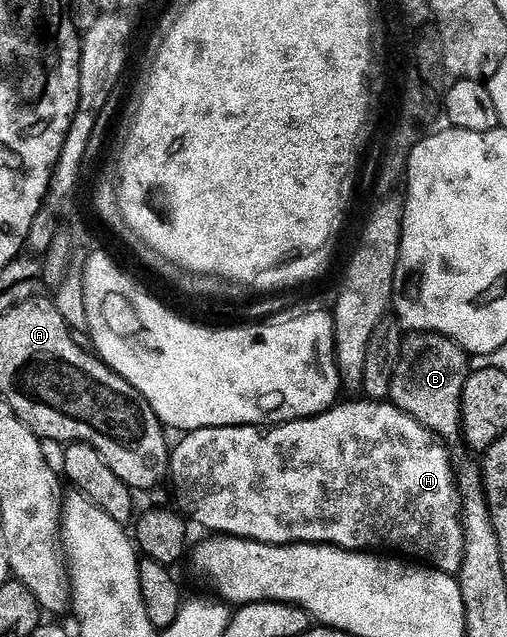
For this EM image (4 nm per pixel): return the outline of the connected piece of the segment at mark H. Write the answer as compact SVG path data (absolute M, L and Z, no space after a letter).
M365 397L359 398L359 403L339 402L324 412L323 415L313 415L310 419L297 419L291 423L279 423L277 427L263 430L261 427L205 427L195 431L185 432L177 444L173 444L170 453L169 482L174 482L174 495L178 498L177 510L191 524L199 523L207 527L207 532L219 535L235 535L241 539L251 539L261 543L308 543L311 542L310 522L318 515L319 536L326 537L330 531L330 519L347 519L338 527L337 542L347 548L374 549L378 539L386 547L402 557L409 557L422 565L429 565L433 570L443 571L446 575L457 576L465 557L465 537L462 528L463 500L460 491L454 488L454 467L450 464L450 455L445 451L433 432L422 427L408 413L404 413L389 401L374 402Z

